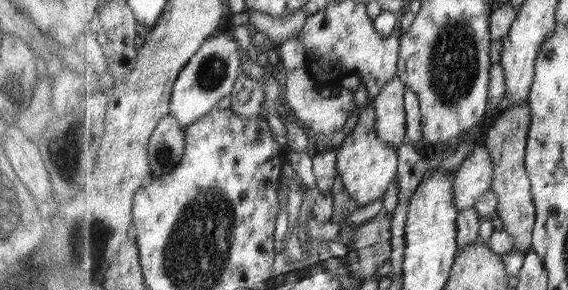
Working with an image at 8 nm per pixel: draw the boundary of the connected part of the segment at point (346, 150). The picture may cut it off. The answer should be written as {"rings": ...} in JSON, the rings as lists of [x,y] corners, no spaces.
{"rings":[[[369,101],[365,107],[356,110],[355,120],[337,151],[337,171],[342,177],[344,189],[350,196],[352,208],[361,208],[375,200],[381,200],[390,190],[390,186],[398,175],[399,154],[397,149],[379,137],[377,126],[375,104]]]}

